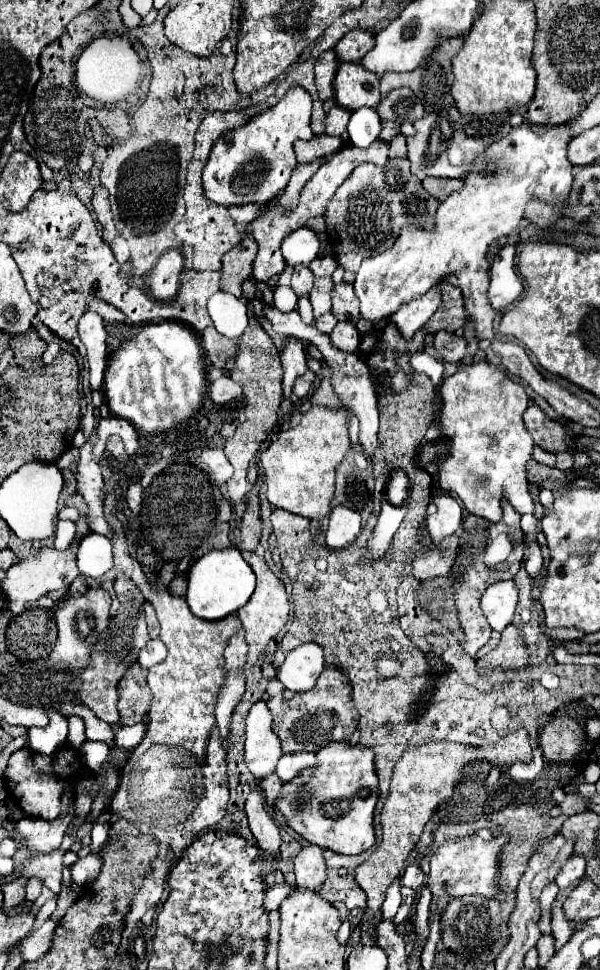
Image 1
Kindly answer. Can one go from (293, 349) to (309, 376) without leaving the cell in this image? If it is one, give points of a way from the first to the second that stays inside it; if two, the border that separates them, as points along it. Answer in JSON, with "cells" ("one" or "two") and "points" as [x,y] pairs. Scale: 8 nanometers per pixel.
{"cells":"two","points":[[293,395],[292,390],[296,378],[299,378],[302,374],[304,374],[304,372],[307,369]]}

